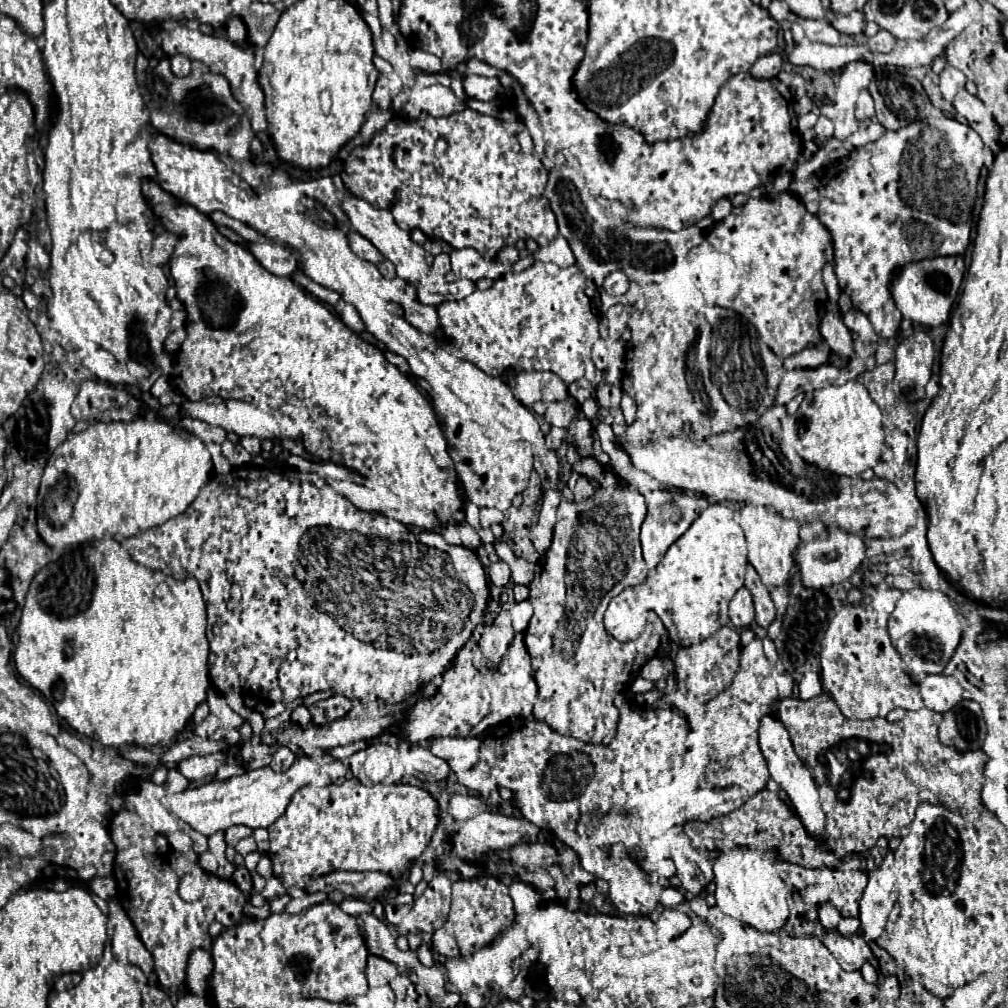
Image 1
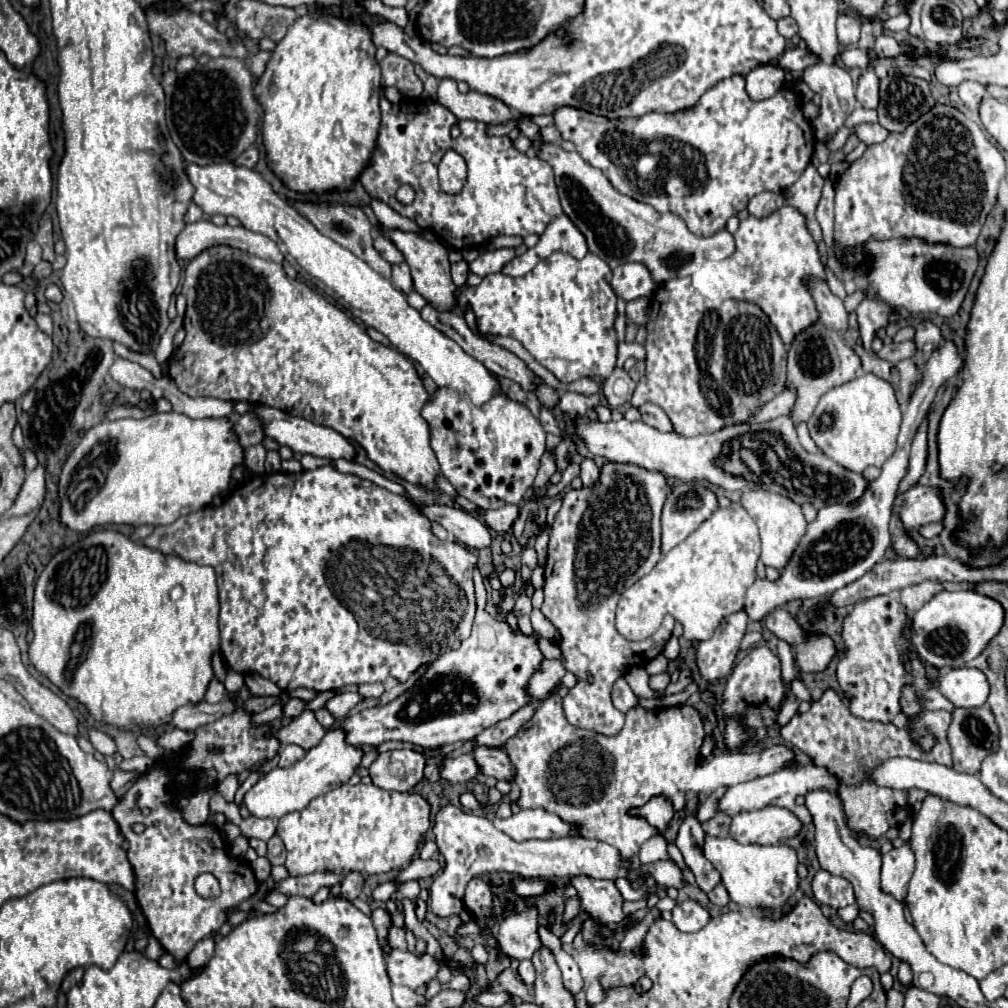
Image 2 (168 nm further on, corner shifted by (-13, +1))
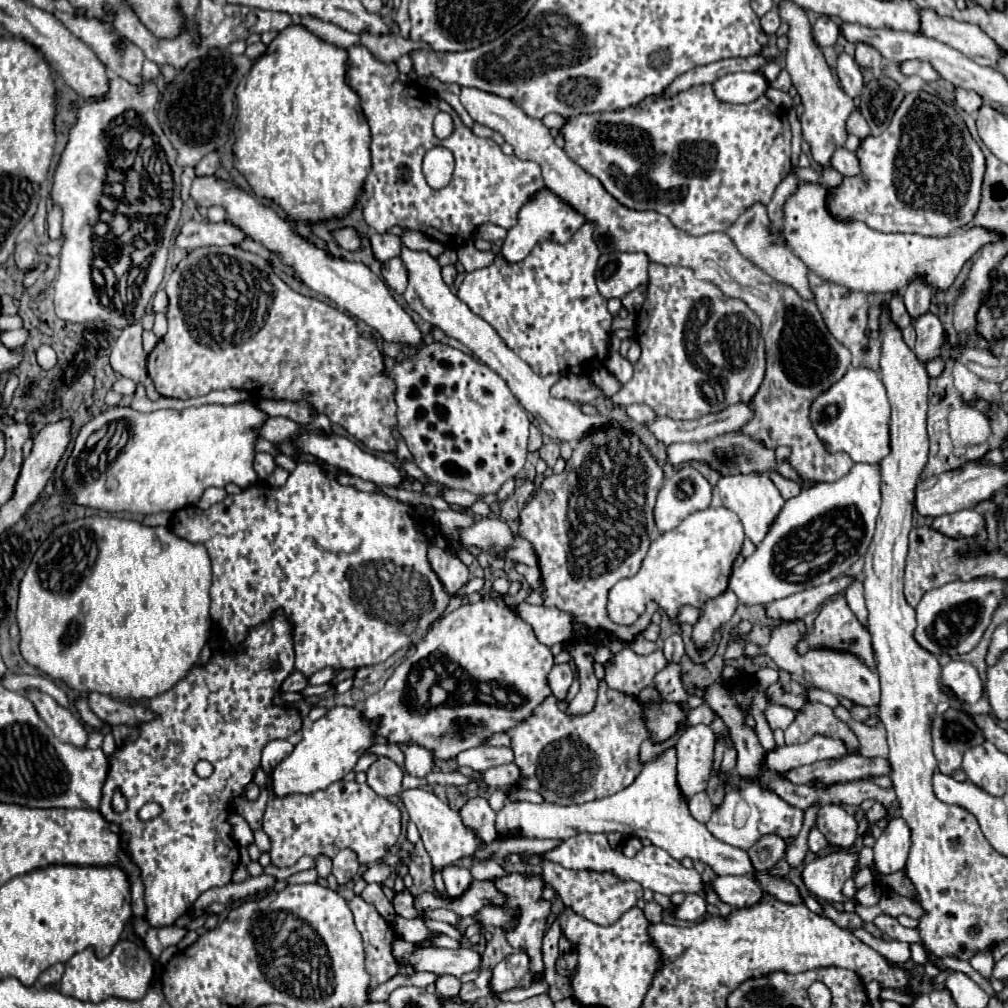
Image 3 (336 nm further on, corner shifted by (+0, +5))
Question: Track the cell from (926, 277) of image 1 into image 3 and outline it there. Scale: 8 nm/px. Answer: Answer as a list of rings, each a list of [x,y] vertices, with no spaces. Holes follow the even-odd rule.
[[[799,182],[797,190],[783,204],[783,224],[779,236],[787,248],[825,282],[841,284],[859,292],[903,290],[915,276],[925,276],[927,284],[945,290],[953,284],[963,264],[985,244],[1001,240],[993,230],[973,226],[945,238],[921,234],[885,234],[857,220],[837,220],[827,208],[829,190],[823,184]]]

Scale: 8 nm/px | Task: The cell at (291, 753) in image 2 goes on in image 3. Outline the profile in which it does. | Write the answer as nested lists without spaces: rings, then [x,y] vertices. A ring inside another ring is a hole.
[[[273,740],[263,748],[263,756],[261,756],[261,768],[265,770],[265,774],[271,774],[271,770],[293,752],[293,744],[289,740]]]

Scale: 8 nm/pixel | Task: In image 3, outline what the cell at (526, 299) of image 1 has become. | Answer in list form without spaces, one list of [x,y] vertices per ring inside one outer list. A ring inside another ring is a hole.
[[[585,222],[567,244],[541,242],[533,248],[533,252],[529,252],[525,260],[517,264],[509,264],[501,254],[497,254],[491,266],[465,274],[457,290],[457,296],[477,316],[487,320],[503,338],[503,342],[539,376],[591,374],[595,366],[601,366],[607,358],[613,314],[607,310],[607,300],[595,286],[595,266],[601,252],[593,240],[593,228],[593,222]]]

